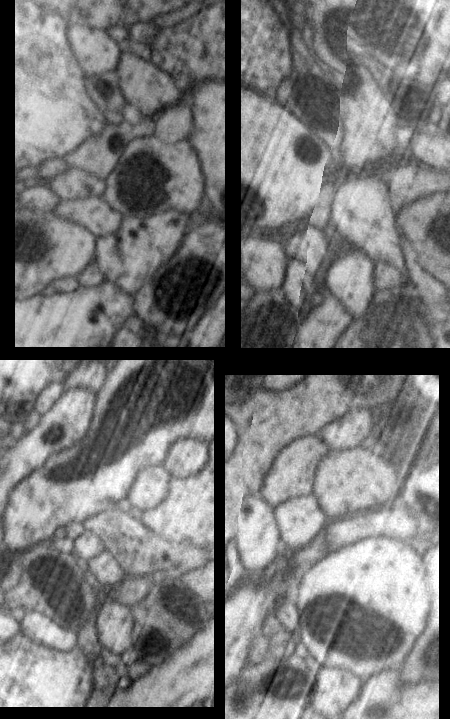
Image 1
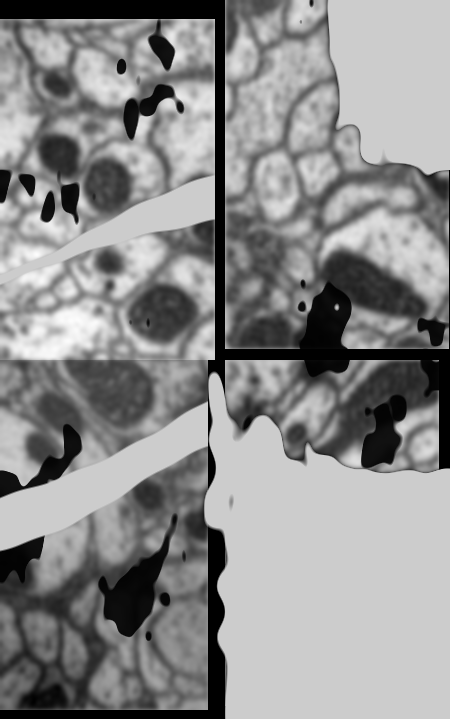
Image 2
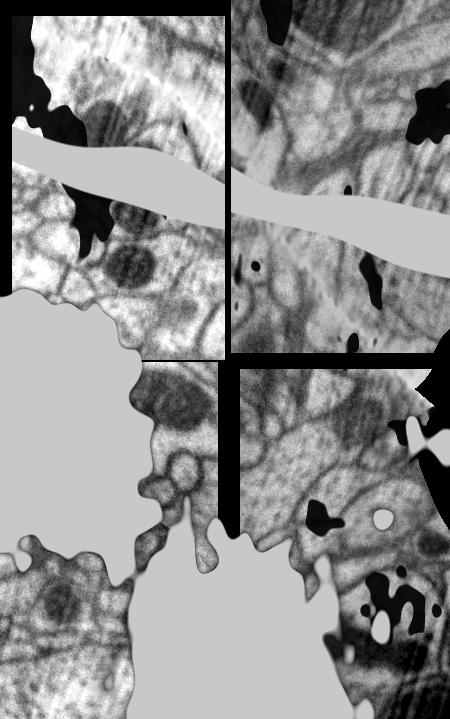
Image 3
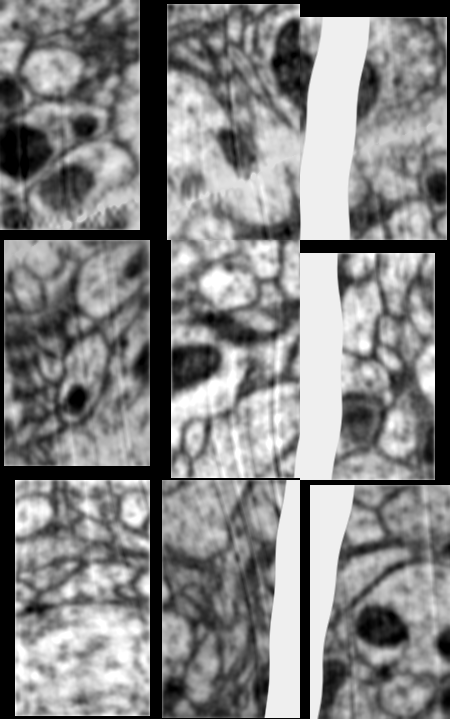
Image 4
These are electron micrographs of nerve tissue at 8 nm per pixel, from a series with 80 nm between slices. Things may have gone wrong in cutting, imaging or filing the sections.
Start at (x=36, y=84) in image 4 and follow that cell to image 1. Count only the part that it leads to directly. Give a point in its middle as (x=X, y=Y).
(x=141, y=83)

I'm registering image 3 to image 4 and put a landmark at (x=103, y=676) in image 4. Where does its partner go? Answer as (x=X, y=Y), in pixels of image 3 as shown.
(x=91, y=718)

